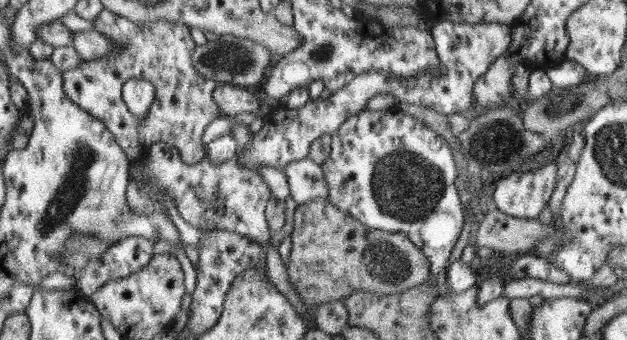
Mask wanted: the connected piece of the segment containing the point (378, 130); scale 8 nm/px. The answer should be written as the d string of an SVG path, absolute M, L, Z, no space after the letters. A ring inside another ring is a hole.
M367 107L366 109L360 111L352 117L348 117L332 135L331 141L331 153L330 156L323 161L322 165L323 171L326 173L326 178L328 182L328 200L336 207L339 208L341 212L347 212L348 215L359 219L360 222L365 224L368 228L372 230L389 231L392 233L404 233L408 236L408 239L412 243L416 244L416 247L420 248L420 251L424 251L423 255L427 256L427 259L431 261L431 274L434 275L434 279L438 282L437 294L439 297L452 298L453 292L449 289L447 285L448 281L448 269L450 266L450 256L458 237L460 237L461 231L464 227L464 209L462 208L462 203L460 201L460 196L458 195L458 190L456 190L455 179L459 176L458 170L456 170L456 165L454 164L454 159L452 158L452 147L450 141L448 141L439 132L436 132L433 128L429 128L427 123L421 122L420 119L414 119L408 112L403 112L400 109L382 109L374 110Z

